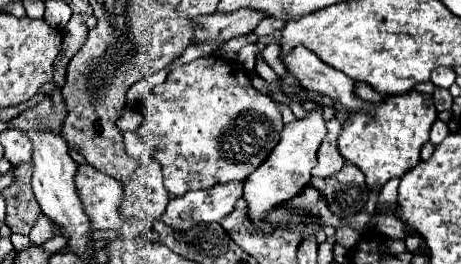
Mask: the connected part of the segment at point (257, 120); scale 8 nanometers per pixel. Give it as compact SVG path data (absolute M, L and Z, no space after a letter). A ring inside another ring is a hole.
M221 56L197 58L173 72L159 84L153 94L143 102L143 124L137 128L157 162L163 166L165 188L173 196L183 196L189 190L211 188L233 180L245 180L255 170L273 146L279 142L283 130L281 112L259 90L251 86L249 74L237 62Z

